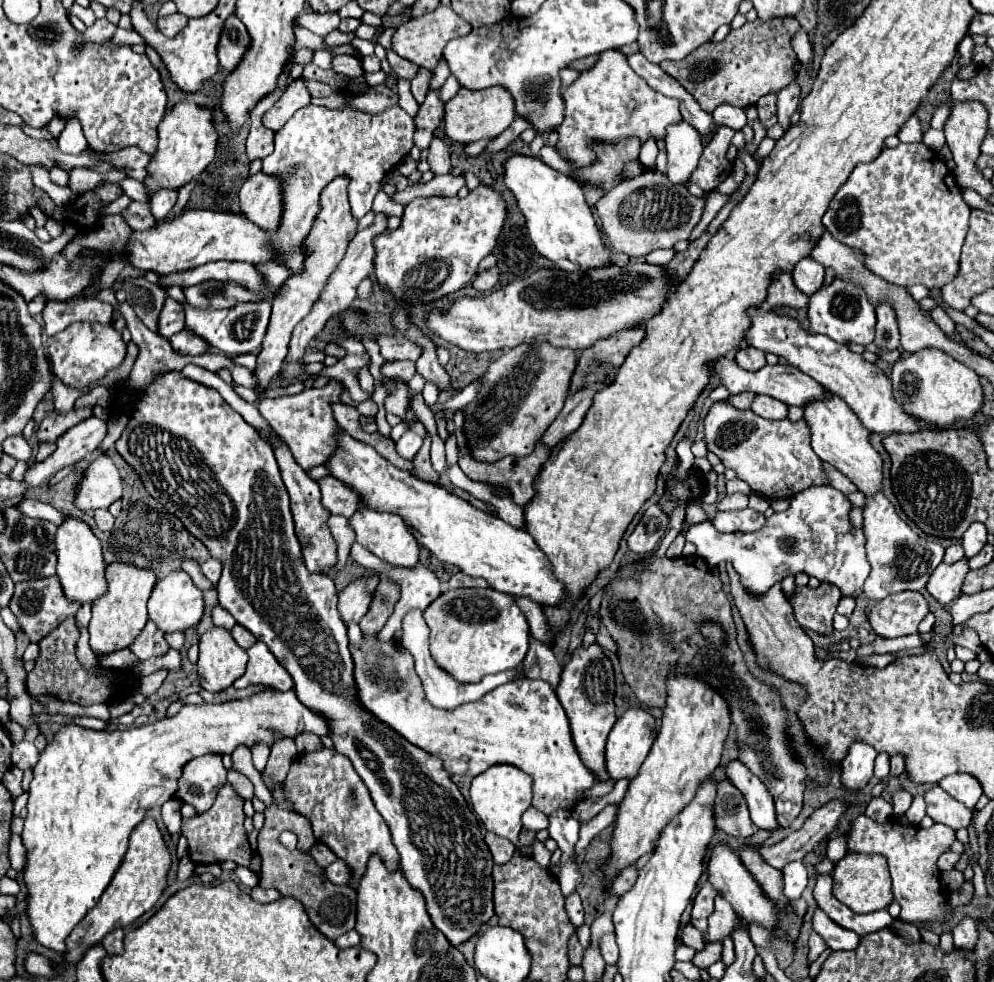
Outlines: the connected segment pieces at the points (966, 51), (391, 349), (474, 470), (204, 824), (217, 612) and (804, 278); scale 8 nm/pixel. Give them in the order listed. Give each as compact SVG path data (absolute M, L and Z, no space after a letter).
M966 35L964 39L959 44L959 64L961 64L961 67L971 65L972 63L972 51L974 48L974 42L970 35Z
M380 335L378 337L378 345L382 351L382 357L386 361L400 361L400 359L408 359L408 361L416 361L418 355L422 355L422 349L400 335Z
M536 443L536 451L522 459L506 457L502 459L502 463L488 465L488 463L474 463L474 459L460 453L458 465L474 481L510 483L512 499L516 501L516 505L524 507L536 495L534 479L540 475L548 455L550 453L546 451L546 447L542 447L542 443Z
M226 783L212 805L210 811L182 819L182 835L188 839L188 853L196 865L208 865L208 863L222 863L222 861L234 861L236 865L250 867L252 863L252 847L248 843L248 835L244 831L244 813L242 813L244 799L234 791L230 783Z
M216 605L216 609L212 611L212 621L216 627L224 627L224 629L232 629L234 627L234 617L228 611L222 611L222 607Z
M804 257L804 259L800 259L800 261L794 265L792 277L794 277L796 287L798 287L802 293L812 295L812 293L818 291L818 287L822 287L822 283L824 283L824 267L822 267L820 263L816 263L814 259Z

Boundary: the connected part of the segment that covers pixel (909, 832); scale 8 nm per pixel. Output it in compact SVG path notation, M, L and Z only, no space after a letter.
M860 815L850 831L848 831L848 851L860 853L878 853L886 857L892 879L894 900L901 906L898 920L903 923L948 923L954 915L954 909L948 902L948 895L942 889L938 875L938 857L950 849L956 833L950 827L932 825L930 829L922 829L912 825L904 831L896 821L888 821L884 825L874 823L872 819Z

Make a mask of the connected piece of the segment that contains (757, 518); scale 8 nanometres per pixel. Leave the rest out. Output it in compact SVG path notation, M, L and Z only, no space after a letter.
M746 507L740 511L718 511L710 523L722 533L736 533L736 531L746 533L762 527L764 521L766 517L762 513Z

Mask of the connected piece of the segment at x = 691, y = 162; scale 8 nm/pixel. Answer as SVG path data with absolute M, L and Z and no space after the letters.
M678 121L666 127L666 151L668 151L668 171L666 177L672 183L684 183L694 167L698 167L698 159L702 155L700 133L686 121Z

